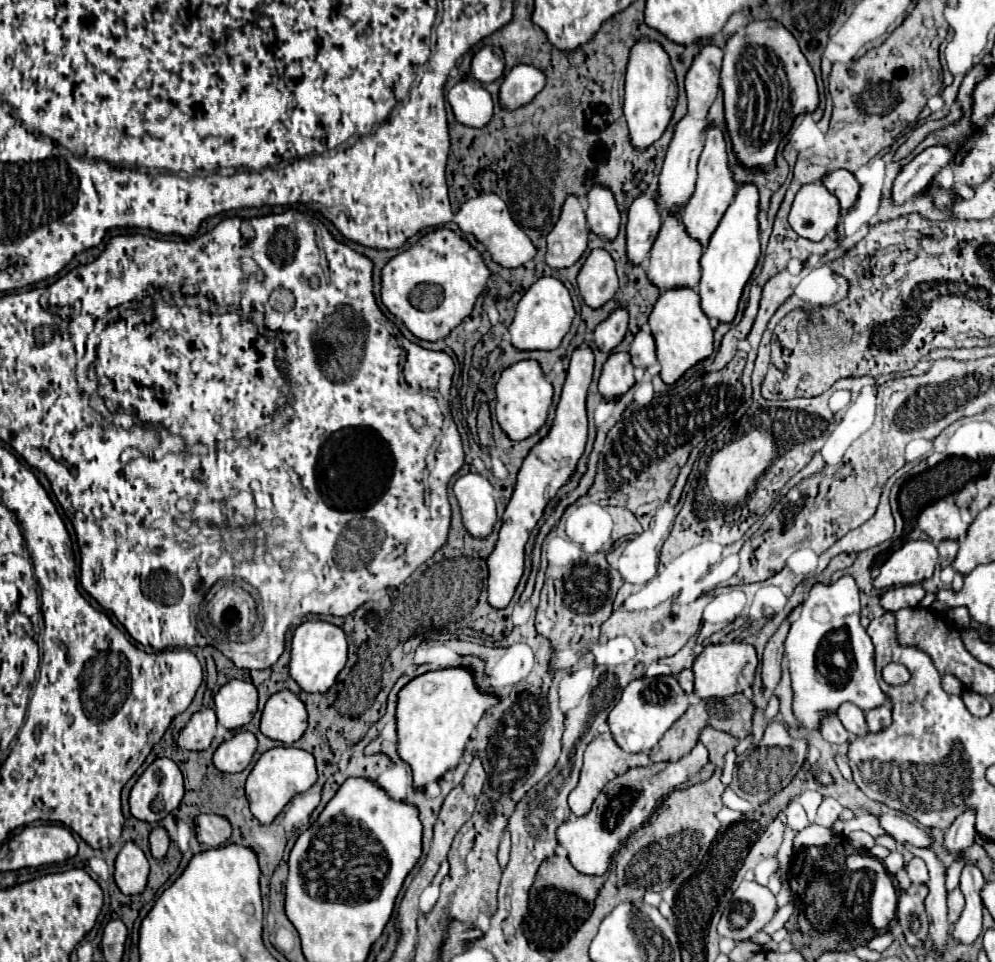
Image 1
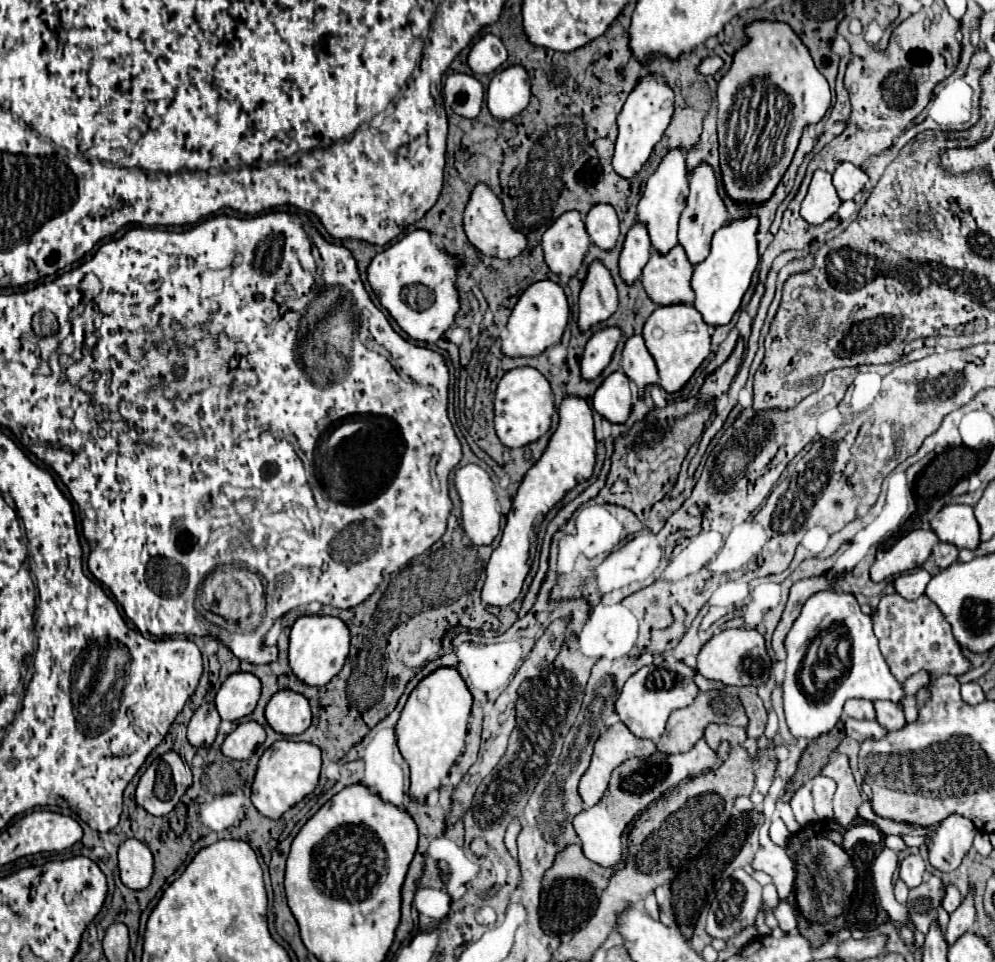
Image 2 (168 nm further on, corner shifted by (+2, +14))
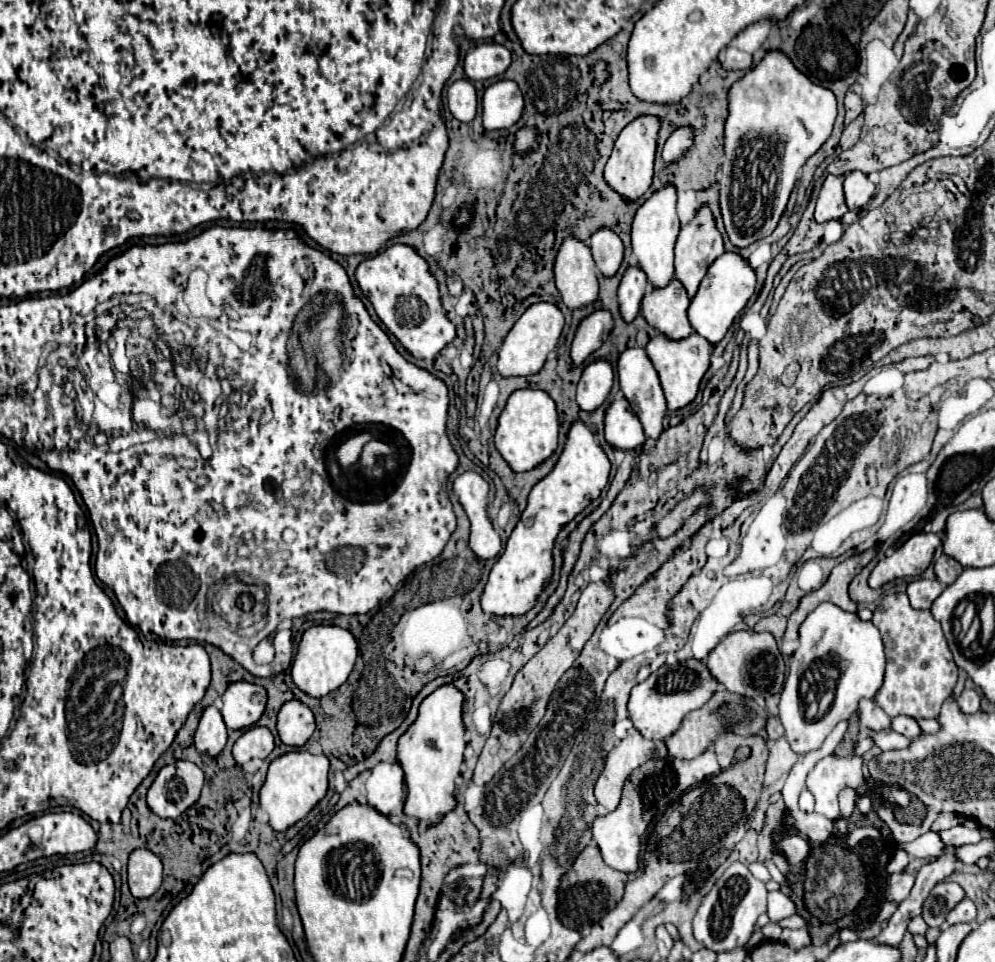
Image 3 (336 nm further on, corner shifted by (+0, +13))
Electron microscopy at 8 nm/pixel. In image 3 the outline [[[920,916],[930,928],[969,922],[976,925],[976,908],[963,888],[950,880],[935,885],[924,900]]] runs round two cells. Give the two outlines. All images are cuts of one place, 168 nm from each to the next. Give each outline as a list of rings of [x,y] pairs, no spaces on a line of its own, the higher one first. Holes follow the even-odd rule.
[[[943,880],[935,885],[924,900],[920,916],[930,928],[942,928],[946,917],[955,905],[965,898],[963,888],[950,880]]]
[[[967,896],[959,901],[957,905],[955,905],[954,909],[947,914],[946,917],[946,926],[951,926],[959,923],[969,922],[976,925],[976,908],[975,904],[971,899],[968,899]]]

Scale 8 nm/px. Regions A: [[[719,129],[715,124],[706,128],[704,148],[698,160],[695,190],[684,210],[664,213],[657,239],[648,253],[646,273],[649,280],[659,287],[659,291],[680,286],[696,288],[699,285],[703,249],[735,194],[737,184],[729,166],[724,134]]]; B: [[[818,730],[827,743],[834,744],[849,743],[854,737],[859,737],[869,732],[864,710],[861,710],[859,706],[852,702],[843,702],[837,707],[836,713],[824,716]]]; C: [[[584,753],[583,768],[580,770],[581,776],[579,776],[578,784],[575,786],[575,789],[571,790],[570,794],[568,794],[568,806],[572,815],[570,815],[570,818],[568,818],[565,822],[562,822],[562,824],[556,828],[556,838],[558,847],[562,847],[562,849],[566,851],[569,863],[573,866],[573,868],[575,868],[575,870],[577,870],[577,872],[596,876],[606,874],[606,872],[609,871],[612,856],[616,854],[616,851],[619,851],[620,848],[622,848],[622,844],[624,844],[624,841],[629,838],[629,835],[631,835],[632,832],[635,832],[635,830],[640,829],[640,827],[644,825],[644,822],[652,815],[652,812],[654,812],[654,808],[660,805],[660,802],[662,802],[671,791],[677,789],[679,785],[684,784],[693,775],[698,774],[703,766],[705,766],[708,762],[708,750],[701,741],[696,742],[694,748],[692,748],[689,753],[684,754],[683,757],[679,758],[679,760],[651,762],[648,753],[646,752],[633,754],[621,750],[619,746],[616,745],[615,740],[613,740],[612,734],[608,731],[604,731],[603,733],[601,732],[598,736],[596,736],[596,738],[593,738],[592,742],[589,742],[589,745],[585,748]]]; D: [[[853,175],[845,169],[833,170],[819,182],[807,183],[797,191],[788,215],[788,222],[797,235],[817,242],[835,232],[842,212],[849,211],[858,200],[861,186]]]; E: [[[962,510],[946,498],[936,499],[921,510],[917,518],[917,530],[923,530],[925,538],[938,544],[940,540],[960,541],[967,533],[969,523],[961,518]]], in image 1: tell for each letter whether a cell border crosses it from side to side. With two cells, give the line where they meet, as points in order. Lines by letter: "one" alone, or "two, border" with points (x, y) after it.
A: two, border (681, 212), (681, 220), (686, 230), (704, 246)
B: two, border (836, 713), (840, 723), (853, 737)
C: two, border (650, 763), (631, 767), (617, 775), (596, 795), (586, 813), (572, 815)
D: two, border (820, 180), (836, 197), (841, 212)
E: one

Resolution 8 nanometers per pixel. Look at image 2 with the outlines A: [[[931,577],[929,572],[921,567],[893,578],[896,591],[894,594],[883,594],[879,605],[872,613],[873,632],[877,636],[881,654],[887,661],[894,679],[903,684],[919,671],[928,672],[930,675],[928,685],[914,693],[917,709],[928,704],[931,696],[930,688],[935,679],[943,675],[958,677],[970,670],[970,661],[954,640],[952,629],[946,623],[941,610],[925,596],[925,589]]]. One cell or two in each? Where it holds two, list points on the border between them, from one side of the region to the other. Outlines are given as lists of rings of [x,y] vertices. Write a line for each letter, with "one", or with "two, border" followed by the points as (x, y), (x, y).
A: two, border (896, 592), (906, 599), (916, 599), (924, 595)

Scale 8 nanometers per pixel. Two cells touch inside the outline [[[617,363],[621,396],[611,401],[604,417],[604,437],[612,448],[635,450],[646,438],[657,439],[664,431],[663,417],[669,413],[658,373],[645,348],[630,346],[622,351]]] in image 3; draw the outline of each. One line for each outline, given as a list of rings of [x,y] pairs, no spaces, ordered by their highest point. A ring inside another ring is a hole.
[[[630,346],[621,352],[618,360],[617,373],[619,375],[621,396],[627,398],[632,412],[639,417],[646,438],[657,439],[664,431],[663,417],[666,413],[669,413],[659,375],[656,373],[655,367],[651,364],[651,359],[649,359],[643,347]]]
[[[620,396],[611,401],[604,419],[604,437],[610,447],[625,451],[644,446],[644,429],[640,425],[639,417],[632,412],[627,398]]]

